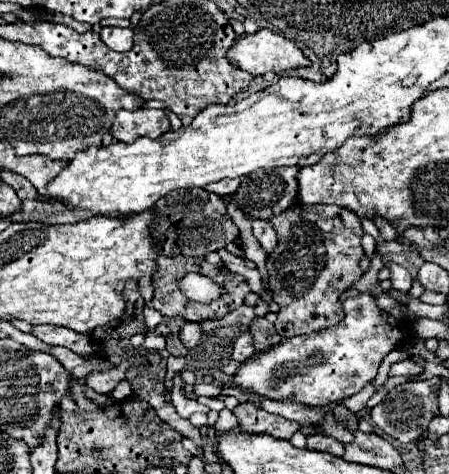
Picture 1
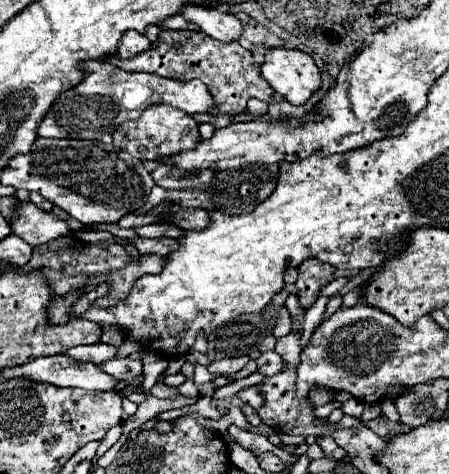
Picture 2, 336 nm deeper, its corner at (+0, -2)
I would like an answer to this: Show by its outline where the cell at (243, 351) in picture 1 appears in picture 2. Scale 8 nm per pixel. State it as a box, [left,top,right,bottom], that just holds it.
[209,357,249,375]

